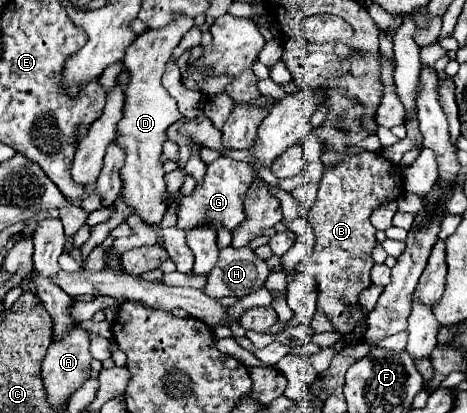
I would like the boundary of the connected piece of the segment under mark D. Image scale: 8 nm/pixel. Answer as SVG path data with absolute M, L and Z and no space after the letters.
M180 17L162 29L148 29L138 35L134 43L126 49L124 67L130 71L132 83L128 85L122 119L116 129L116 141L126 149L126 161L120 171L122 189L120 197L124 203L150 227L158 227L162 215L166 211L166 187L164 187L164 171L160 163L162 143L166 141L166 129L180 119L180 111L174 109L174 99L162 87L162 73L170 59L172 49L180 43L180 39L192 29L192 17Z

